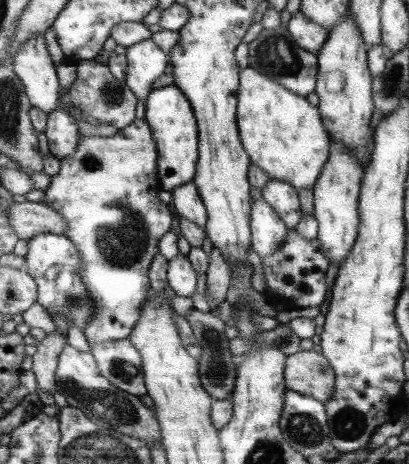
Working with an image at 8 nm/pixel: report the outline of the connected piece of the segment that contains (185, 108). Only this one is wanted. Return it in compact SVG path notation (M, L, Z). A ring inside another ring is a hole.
M175 84L152 89L146 99L144 120L149 124L156 148L159 150L157 170L161 187L171 193L178 187L192 182L196 177L197 162L200 158L200 137L195 110L184 91Z

